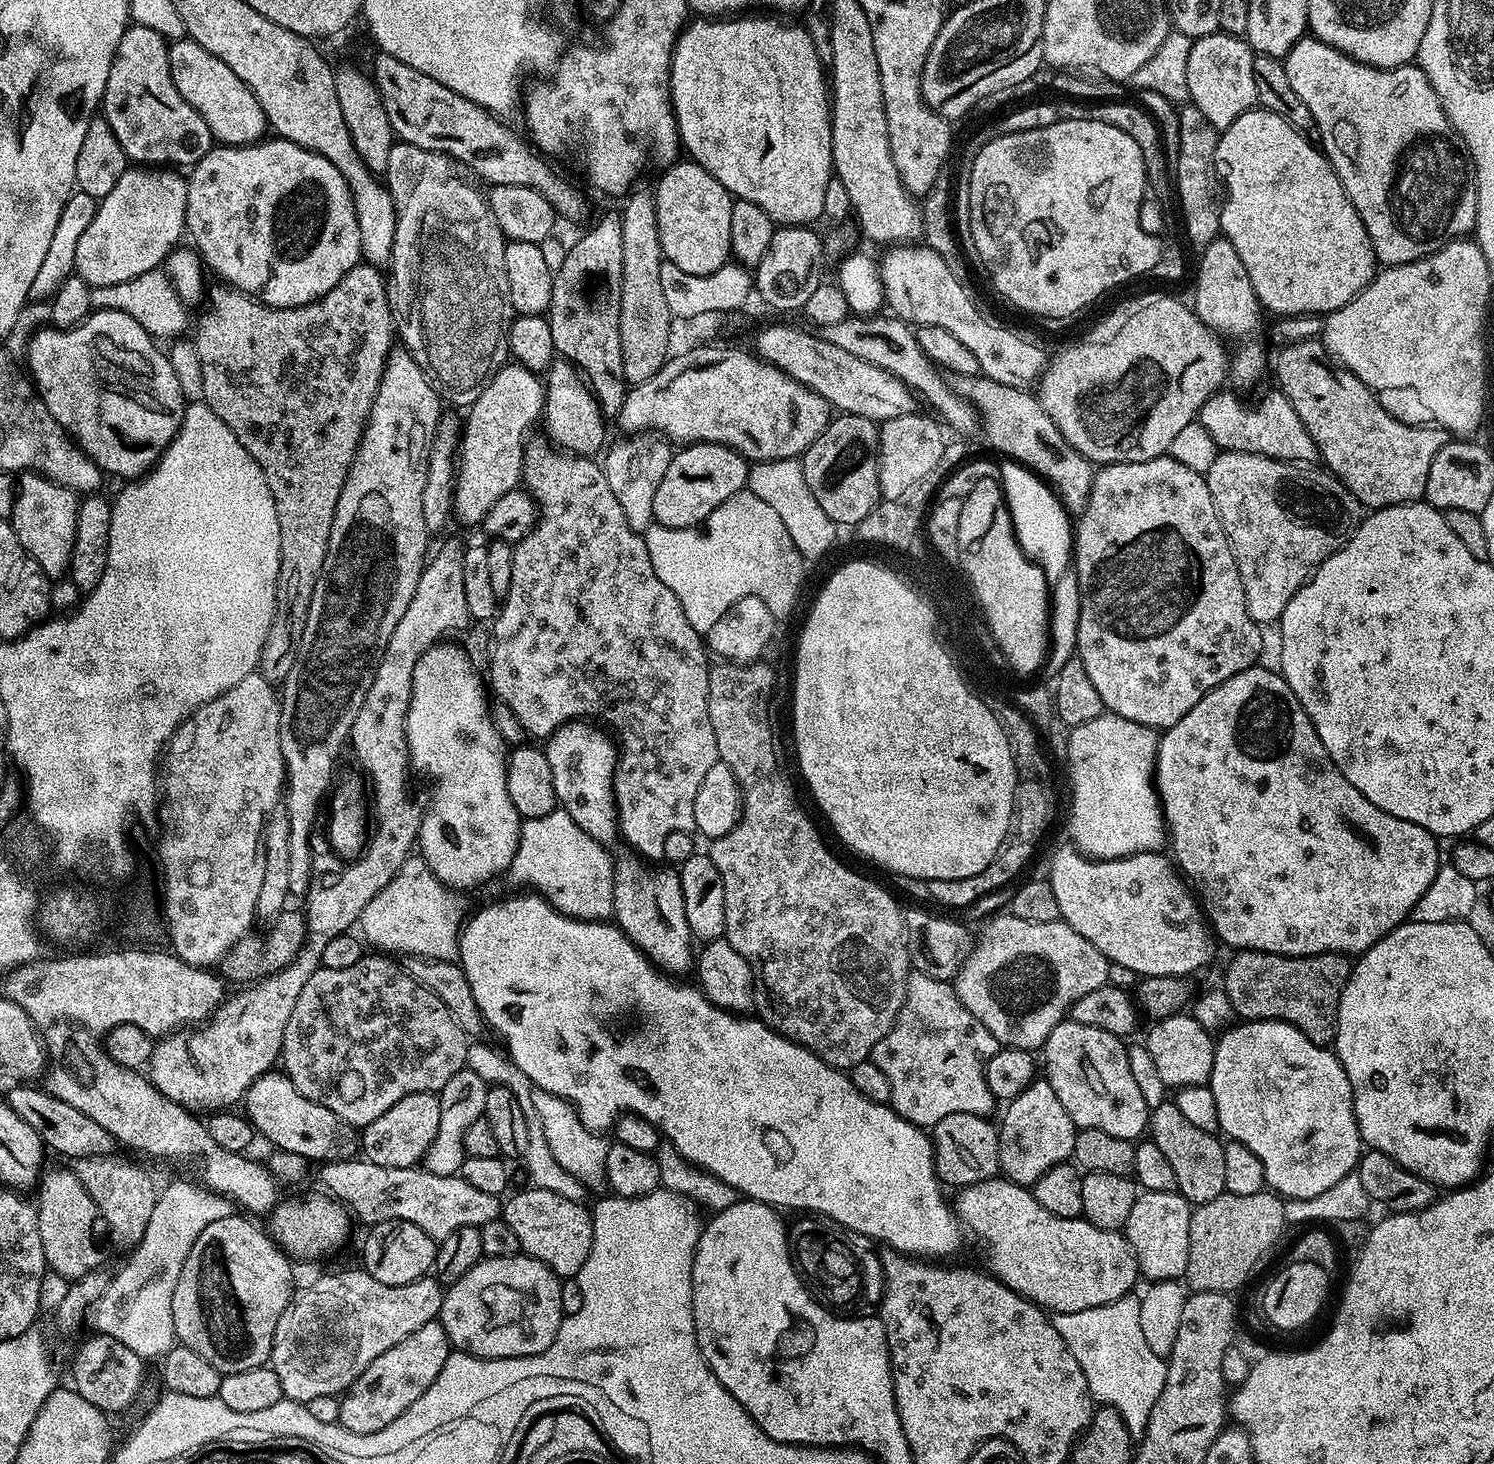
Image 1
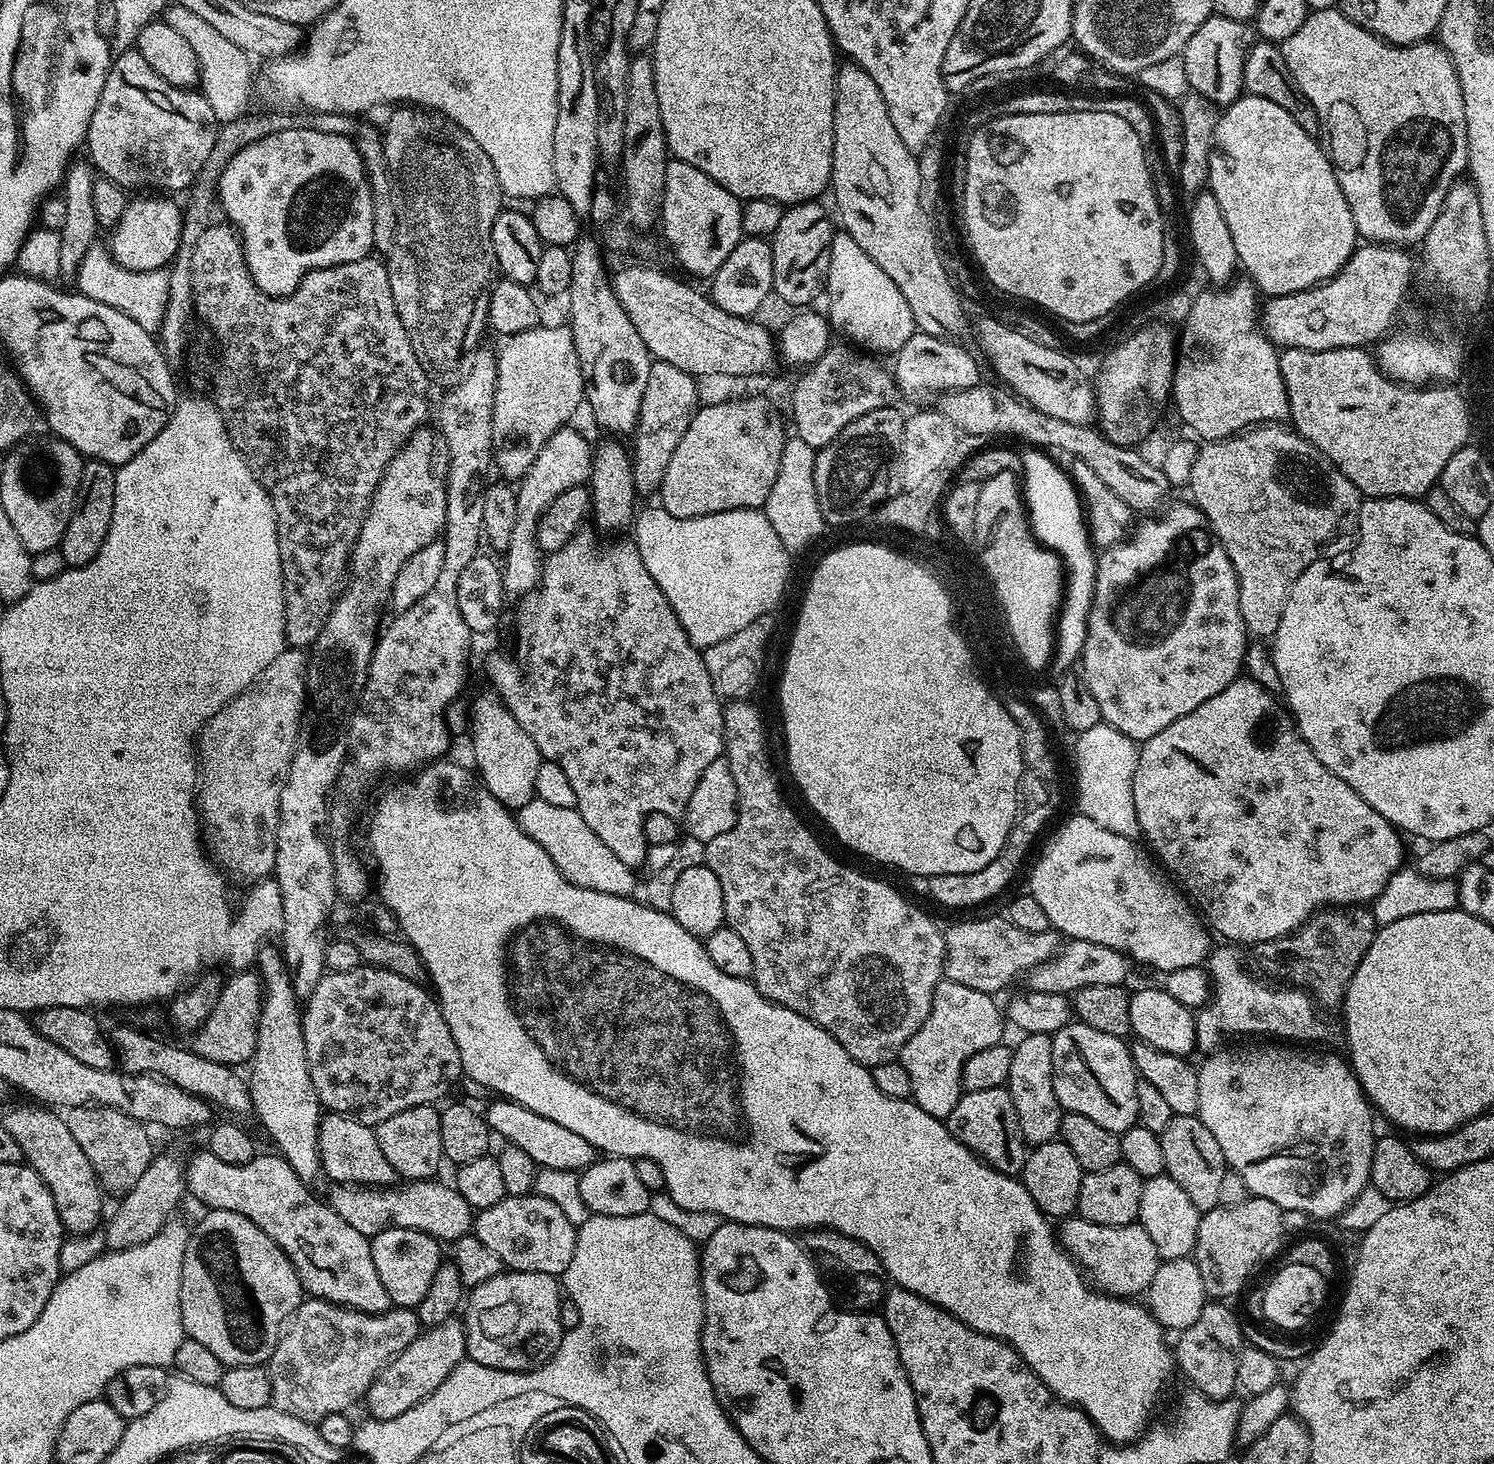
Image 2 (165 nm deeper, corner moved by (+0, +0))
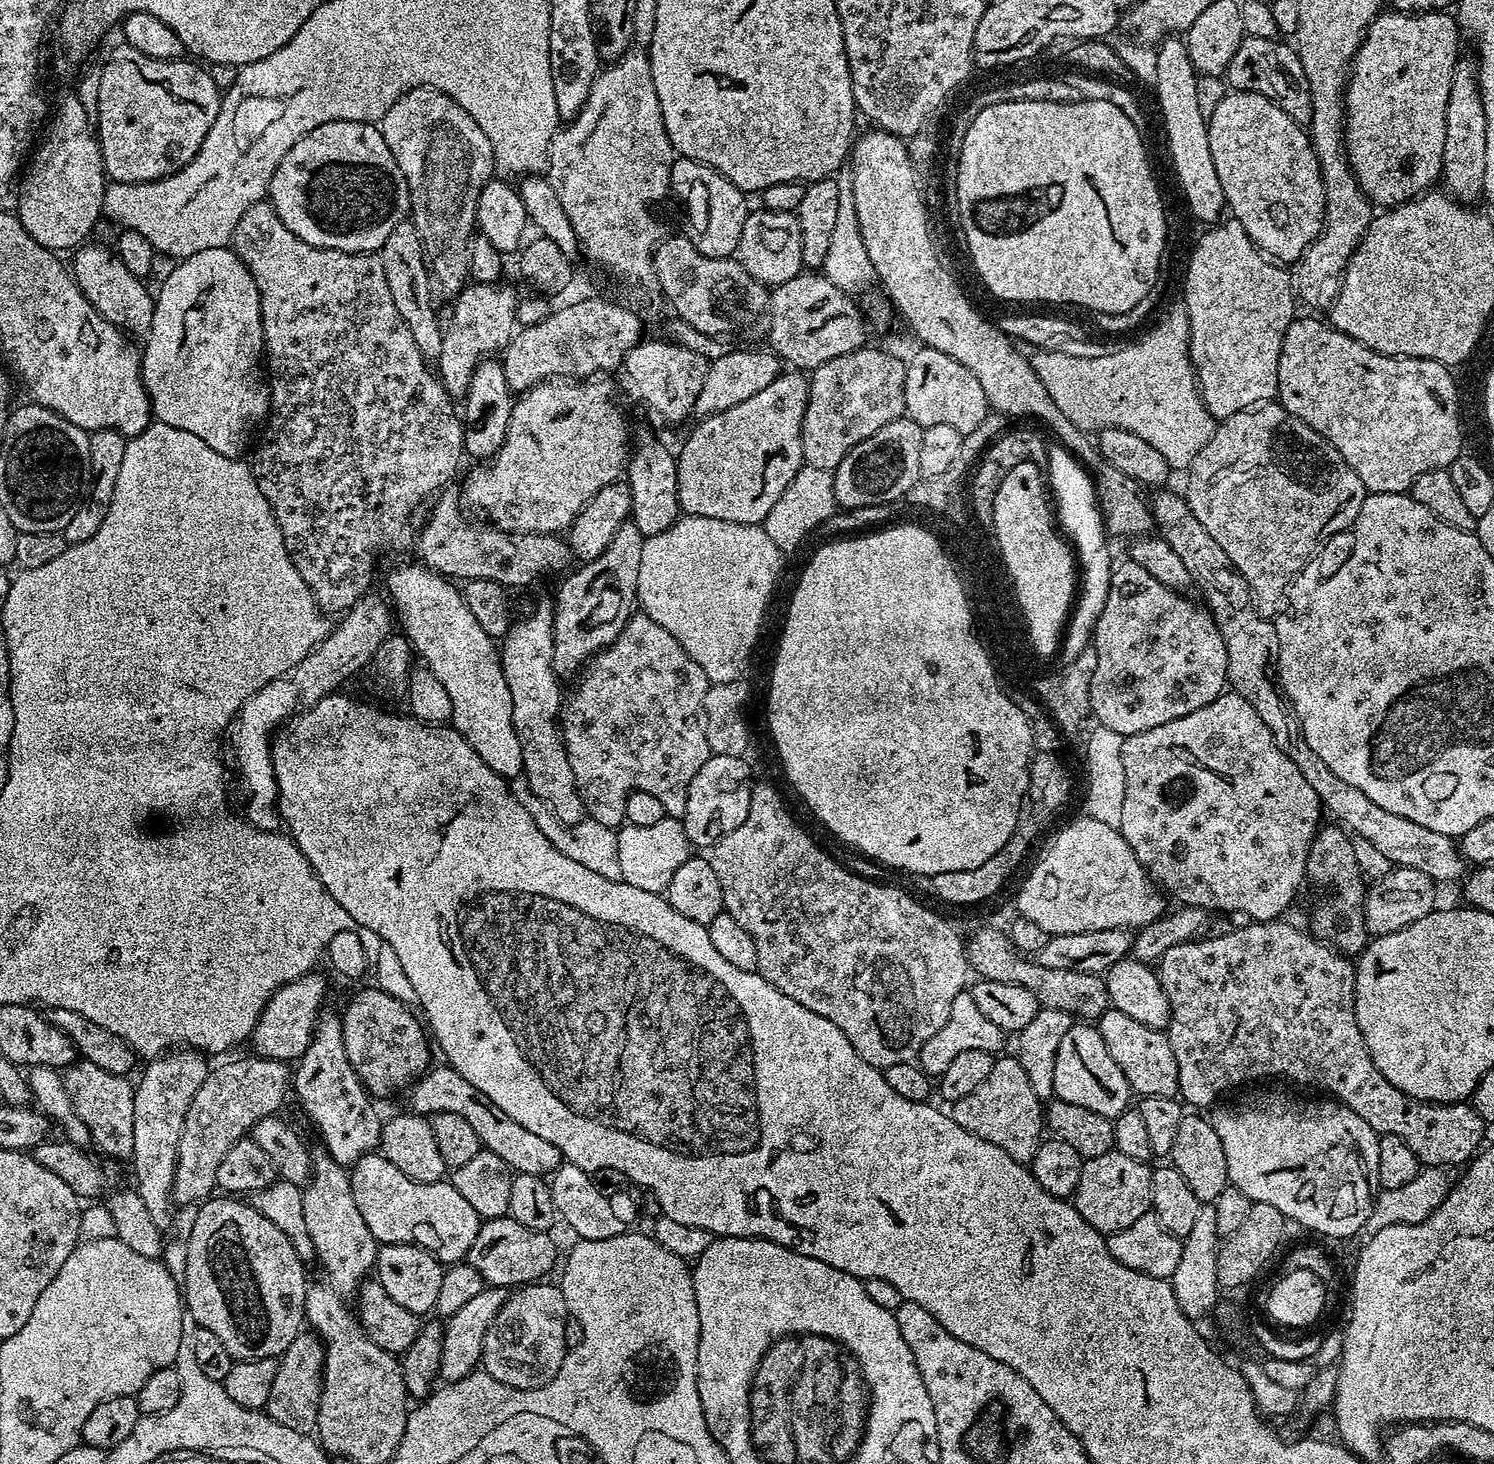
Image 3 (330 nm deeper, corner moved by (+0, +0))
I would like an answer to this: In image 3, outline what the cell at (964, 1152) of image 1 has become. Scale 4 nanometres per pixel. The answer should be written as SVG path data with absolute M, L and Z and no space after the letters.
M1004 1055L996 1056L989 1076L970 1094L966 1094L966 1098L951 1101L950 1114L962 1130L970 1130L970 1134L986 1142L994 1142L998 1150L1006 1150L1010 1158L1028 1166L1040 1149L1046 1132L1042 1102L1034 1094L1034 1086L1030 1086L1030 1078L1026 1078L1022 1062L1015 1055Z

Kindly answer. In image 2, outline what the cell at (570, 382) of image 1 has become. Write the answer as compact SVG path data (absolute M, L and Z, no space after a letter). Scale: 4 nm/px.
M565 426L554 434L538 450L538 458L530 466L530 470L519 481L516 488L518 502L518 522L514 522L514 535L510 538L510 546L502 556L504 569L504 591L509 597L523 598L540 582L542 553L536 542L536 527L546 509L566 490L579 488L589 483L592 474L593 445L572 426Z

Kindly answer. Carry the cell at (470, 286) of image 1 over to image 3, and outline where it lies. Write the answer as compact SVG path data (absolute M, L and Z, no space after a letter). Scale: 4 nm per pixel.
M415 88L404 92L402 98L386 110L378 127L382 138L386 138L386 146L390 146L390 154L394 154L394 162L398 162L398 170L402 170L406 178L412 203L410 224L416 230L416 239L422 245L425 257L430 261L430 275L439 287L441 284L449 292L449 297L455 298L470 280L470 245L478 232L476 211L480 191L496 172L496 155L492 153L490 138L482 134L482 126L478 126L478 122L474 122L474 118L470 118L470 114L466 114L454 98L433 88Z

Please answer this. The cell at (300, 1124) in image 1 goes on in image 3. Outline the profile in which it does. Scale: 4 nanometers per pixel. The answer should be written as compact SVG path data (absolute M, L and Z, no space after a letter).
M379 1151L367 1152L362 1158L358 1158L351 1165L352 1193L354 1194L354 1206L358 1206L358 1214L366 1221L370 1234L380 1244L417 1244L419 1248L425 1248L431 1252L441 1264L459 1264L467 1257L470 1246L474 1246L474 1238L478 1238L478 1230L481 1226L481 1218L454 1190L454 1186L447 1179L439 1180L433 1184L414 1182L394 1166Z

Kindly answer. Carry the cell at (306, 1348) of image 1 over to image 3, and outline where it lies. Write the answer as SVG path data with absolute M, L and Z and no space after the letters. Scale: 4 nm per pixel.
M304 1330L294 1338L294 1342L290 1342L290 1346L286 1346L278 1359L278 1374L274 1374L274 1383L270 1385L268 1416L274 1418L274 1422L282 1422L282 1426L290 1426L290 1430L315 1433L316 1407L320 1405L324 1371L324 1345L311 1331Z

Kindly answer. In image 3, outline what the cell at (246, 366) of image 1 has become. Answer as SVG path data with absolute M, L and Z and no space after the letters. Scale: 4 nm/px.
M267 199L254 202L254 206L250 206L250 210L246 210L246 214L242 214L242 218L238 218L238 226L232 231L230 247L235 252L236 257L240 259L250 270L250 274L254 278L254 282L260 291L260 309L262 310L262 322L264 323L264 355L266 357L266 372L270 380L270 415L267 417L266 423L263 425L264 437L260 440L260 445L256 448L256 453L250 459L250 467L254 478L258 482L258 490L262 490L262 494L270 502L274 518L278 522L278 526L282 530L282 538L286 542L286 550L292 556L294 566L298 570L298 574L302 574L302 582L306 582L306 586L312 590L312 596L316 600L320 611L325 614L343 614L349 608L353 608L363 596L369 595L372 584L372 555L375 554L376 548L388 548L391 544L404 544L413 539L414 528L412 532L412 515L416 512L416 507L423 500L431 501L441 490L447 489L448 484L452 480L452 475L456 472L456 467L460 464L460 459L465 459L464 451L464 425L461 417L452 409L454 404L453 397L449 396L447 390L441 384L439 377L435 371L430 369L429 361L418 350L418 346L414 346L414 338L410 335L410 330L406 326L406 322L402 322L402 314L398 314L398 306L394 306L394 297L390 295L390 286L386 286L386 270L382 270L382 262L379 255L369 254L367 252L343 252L342 250L334 250L333 248L319 248L318 246L310 246L306 242L302 242L302 238L298 238L298 234L290 234L290 230L286 230L286 226L278 218L278 214L274 210L274 206Z

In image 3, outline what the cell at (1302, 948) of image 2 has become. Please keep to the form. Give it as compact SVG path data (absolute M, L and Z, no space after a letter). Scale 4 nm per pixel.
M1328 822L1316 831L1308 851L1306 876L1309 881L1329 884L1332 893L1312 912L1310 931L1318 940L1332 945L1338 952L1349 958L1359 957L1368 947L1370 933L1364 921L1364 897L1366 880L1358 862L1355 861L1350 835L1339 823Z

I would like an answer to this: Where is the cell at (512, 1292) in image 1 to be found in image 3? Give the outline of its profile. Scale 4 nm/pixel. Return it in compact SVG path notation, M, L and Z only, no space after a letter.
M548 1283L525 1284L515 1289L486 1330L480 1355L483 1371L498 1378L498 1382L506 1382L506 1386L540 1389L558 1374L562 1366L566 1351L566 1322L570 1313L559 1287Z

